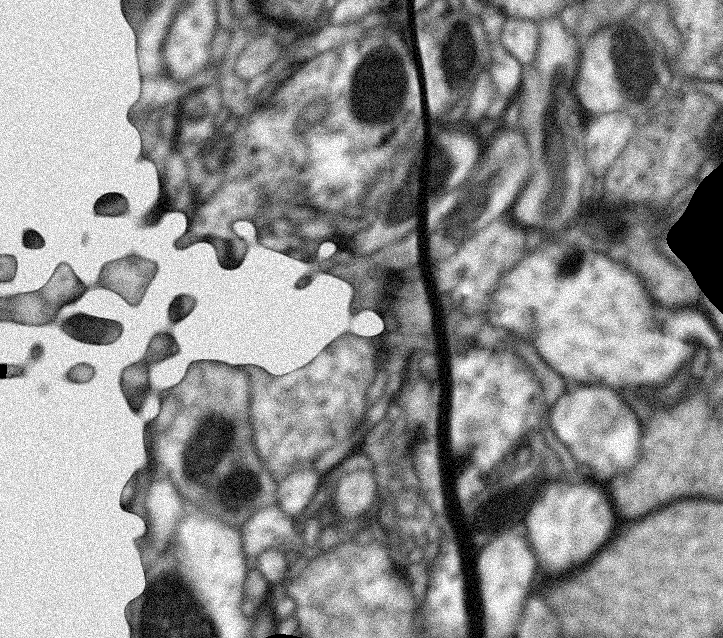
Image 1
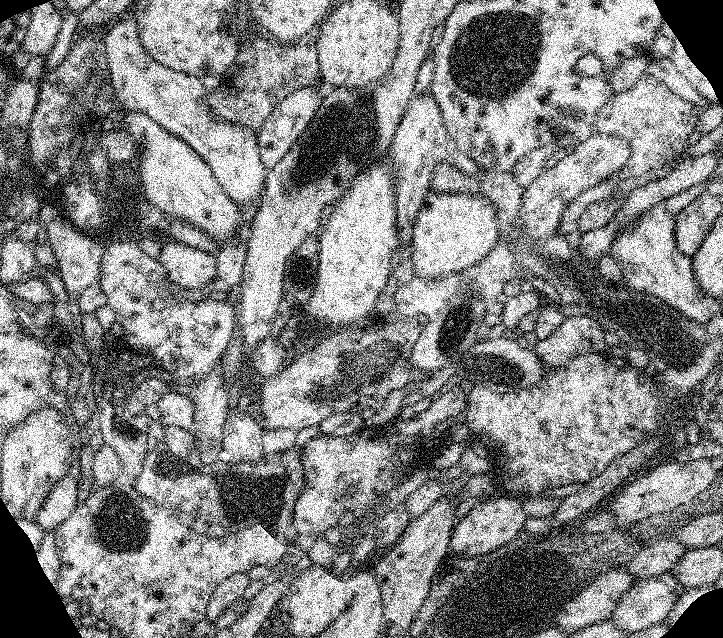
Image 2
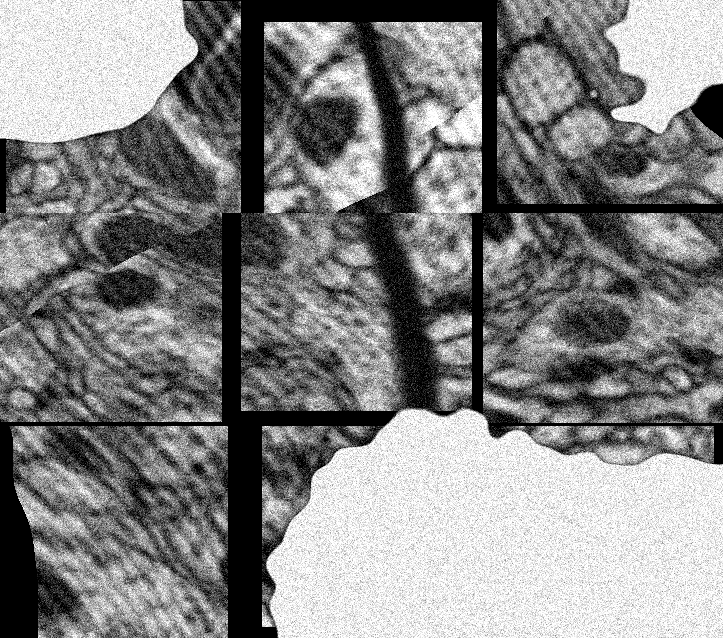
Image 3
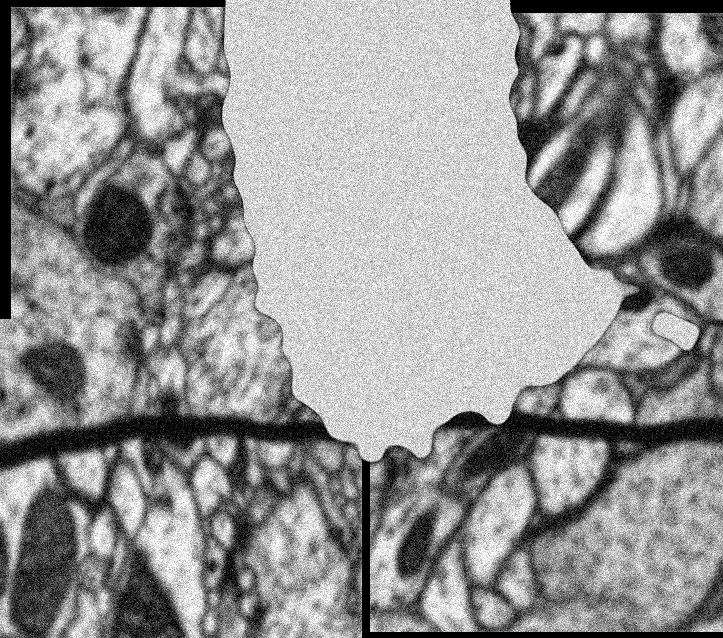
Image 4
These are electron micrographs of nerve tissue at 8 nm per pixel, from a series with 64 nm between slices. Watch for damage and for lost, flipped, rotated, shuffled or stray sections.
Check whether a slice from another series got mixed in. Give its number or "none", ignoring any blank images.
2

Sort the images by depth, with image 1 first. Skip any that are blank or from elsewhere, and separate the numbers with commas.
1, 4, 3

